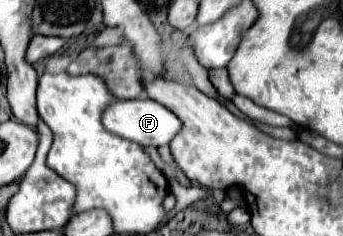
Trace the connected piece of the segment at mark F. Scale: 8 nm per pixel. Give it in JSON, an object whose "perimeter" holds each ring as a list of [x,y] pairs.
{"perimeter":[[[137,98],[137,100],[117,100],[115,104],[111,104],[105,114],[103,114],[103,126],[109,132],[115,132],[117,136],[123,136],[131,142],[143,144],[143,146],[163,146],[169,144],[173,140],[173,136],[177,136],[177,132],[181,132],[181,120],[163,104],[151,100],[151,98]]]}

